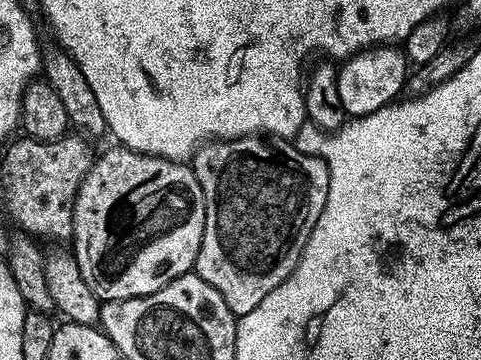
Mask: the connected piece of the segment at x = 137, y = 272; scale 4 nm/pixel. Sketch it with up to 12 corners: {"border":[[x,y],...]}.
{"border":[[94,159],[73,253],[100,303],[195,265],[205,196],[190,165]]}

